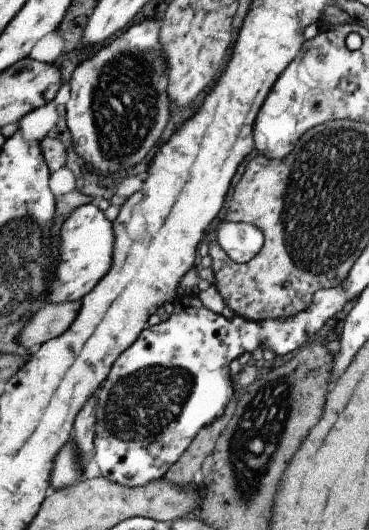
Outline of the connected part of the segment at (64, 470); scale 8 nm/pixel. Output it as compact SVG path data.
M72 438L55 455L49 482L55 489L63 489L84 478L83 469L78 464L78 455L72 444Z

